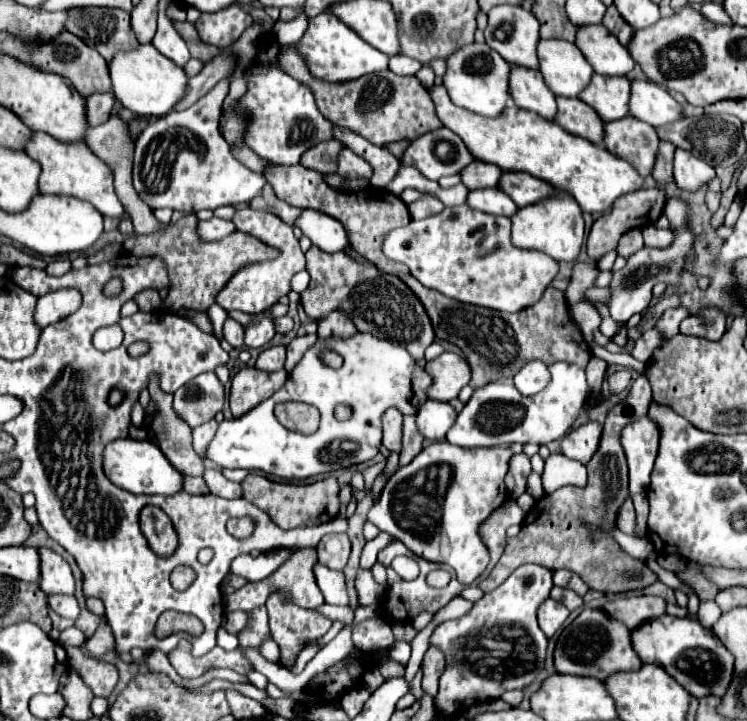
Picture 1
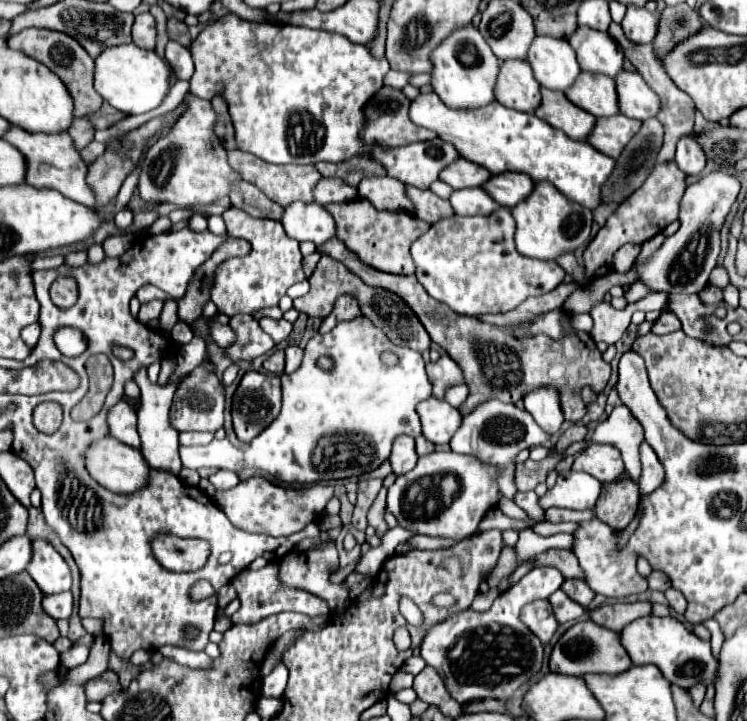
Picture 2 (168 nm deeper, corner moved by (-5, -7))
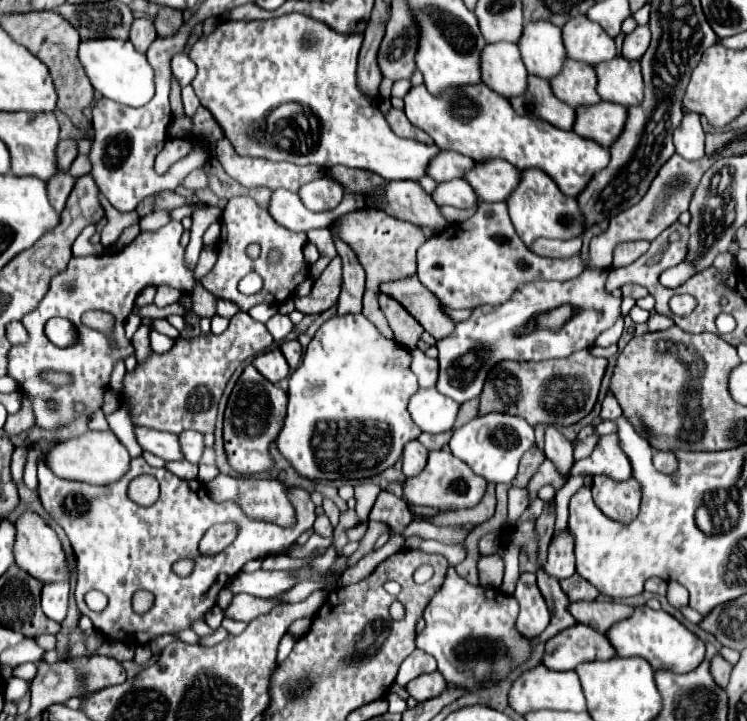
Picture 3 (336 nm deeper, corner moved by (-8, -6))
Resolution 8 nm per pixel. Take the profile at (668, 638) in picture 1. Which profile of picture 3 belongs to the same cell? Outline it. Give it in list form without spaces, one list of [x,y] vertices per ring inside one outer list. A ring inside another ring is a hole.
[[[647,605],[635,607],[633,615],[625,621],[617,621],[605,637],[613,645],[619,657],[643,657],[649,661],[653,669],[667,669],[673,673],[689,673],[693,671],[705,657],[705,643],[693,635],[685,625],[681,625],[675,617],[665,611],[653,611]]]

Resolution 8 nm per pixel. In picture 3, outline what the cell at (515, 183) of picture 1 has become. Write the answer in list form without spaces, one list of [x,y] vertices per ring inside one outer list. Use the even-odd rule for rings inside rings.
[[[501,159],[477,161],[463,179],[473,187],[477,201],[505,201],[509,191],[517,187],[521,173]]]

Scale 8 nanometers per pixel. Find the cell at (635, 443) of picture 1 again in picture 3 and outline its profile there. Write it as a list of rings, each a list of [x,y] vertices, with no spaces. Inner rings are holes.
[[[655,451],[653,453],[653,465],[659,473],[671,475],[677,471],[677,457],[673,453],[665,453],[665,451]]]

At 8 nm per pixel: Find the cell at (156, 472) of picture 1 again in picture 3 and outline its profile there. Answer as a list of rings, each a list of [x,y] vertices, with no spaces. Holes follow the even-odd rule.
[[[87,431],[75,439],[61,441],[53,445],[45,453],[45,465],[61,479],[69,481],[81,481],[89,485],[109,485],[113,481],[119,481],[121,475],[129,469],[129,453],[121,445],[121,441],[113,435],[113,431]]]

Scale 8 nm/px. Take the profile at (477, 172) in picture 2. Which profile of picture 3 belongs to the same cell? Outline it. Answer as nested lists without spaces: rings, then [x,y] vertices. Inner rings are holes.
[[[439,151],[427,165],[425,173],[433,177],[435,181],[451,181],[457,177],[463,177],[465,171],[473,167],[473,159],[455,153],[455,151]]]

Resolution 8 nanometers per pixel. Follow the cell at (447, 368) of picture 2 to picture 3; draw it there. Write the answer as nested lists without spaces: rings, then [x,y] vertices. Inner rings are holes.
[[[419,349],[411,351],[411,355],[413,355],[411,369],[413,369],[413,373],[417,373],[419,385],[421,385],[421,387],[435,387],[437,377],[439,377],[437,359],[427,357],[427,355],[425,355],[423,351],[419,351]]]

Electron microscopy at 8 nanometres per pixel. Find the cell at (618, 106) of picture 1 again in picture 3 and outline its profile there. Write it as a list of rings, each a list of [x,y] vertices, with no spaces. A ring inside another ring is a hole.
[[[567,57],[563,69],[549,79],[549,85],[553,93],[571,107],[591,105],[601,101],[595,91],[597,85],[595,69],[583,61],[575,61]]]

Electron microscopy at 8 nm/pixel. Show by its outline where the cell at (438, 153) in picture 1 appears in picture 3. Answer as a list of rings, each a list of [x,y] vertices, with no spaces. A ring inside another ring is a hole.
[[[289,13],[277,19],[263,21],[222,21],[211,35],[203,37],[203,41],[197,41],[191,47],[189,57],[197,65],[197,77],[191,85],[201,105],[211,111],[211,115],[223,129],[223,135],[231,141],[233,149],[239,155],[263,157],[269,161],[289,161],[295,165],[317,165],[323,169],[331,169],[335,165],[357,167],[373,171],[381,175],[385,181],[423,177],[425,163],[429,163],[429,159],[437,155],[439,149],[435,145],[427,147],[413,139],[397,137],[389,129],[377,103],[371,103],[357,89],[357,55],[361,49],[361,41],[363,33],[337,33],[329,25],[301,13]],[[289,101],[309,107],[309,111],[319,119],[319,139],[313,141],[313,145],[309,145],[309,151],[305,151],[303,157],[289,151],[279,151],[265,139],[255,139],[255,131],[261,129],[265,117],[275,107]]]

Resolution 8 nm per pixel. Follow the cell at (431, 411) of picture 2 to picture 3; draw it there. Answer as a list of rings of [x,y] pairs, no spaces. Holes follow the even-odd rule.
[[[435,387],[419,389],[409,399],[409,415],[415,425],[425,433],[443,433],[449,431],[455,423],[459,403],[441,395]]]

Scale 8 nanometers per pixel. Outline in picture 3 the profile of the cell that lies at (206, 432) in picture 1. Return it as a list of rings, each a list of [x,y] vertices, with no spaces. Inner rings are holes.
[[[193,431],[181,433],[179,435],[179,445],[181,445],[181,453],[187,461],[199,463],[201,453],[203,453],[203,435],[201,433],[193,433]]]

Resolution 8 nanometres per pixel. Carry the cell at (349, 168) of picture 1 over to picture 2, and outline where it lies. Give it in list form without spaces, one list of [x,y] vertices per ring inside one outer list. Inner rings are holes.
[[[366,176],[358,184],[360,198],[370,200],[378,210],[414,212],[412,202],[404,194],[404,184],[390,176]]]

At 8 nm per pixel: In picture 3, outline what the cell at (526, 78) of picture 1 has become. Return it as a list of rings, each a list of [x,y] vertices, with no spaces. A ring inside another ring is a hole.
[[[489,43],[481,51],[481,81],[503,97],[525,93],[527,69],[515,43]]]

